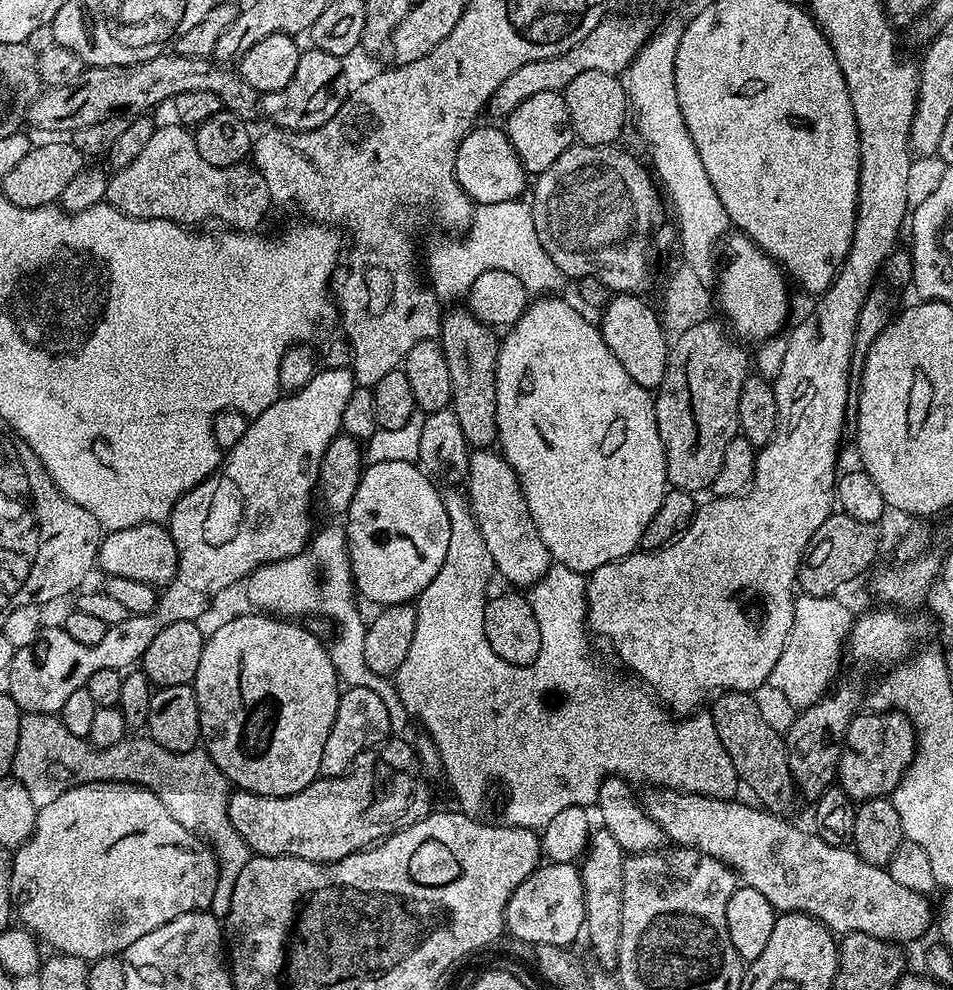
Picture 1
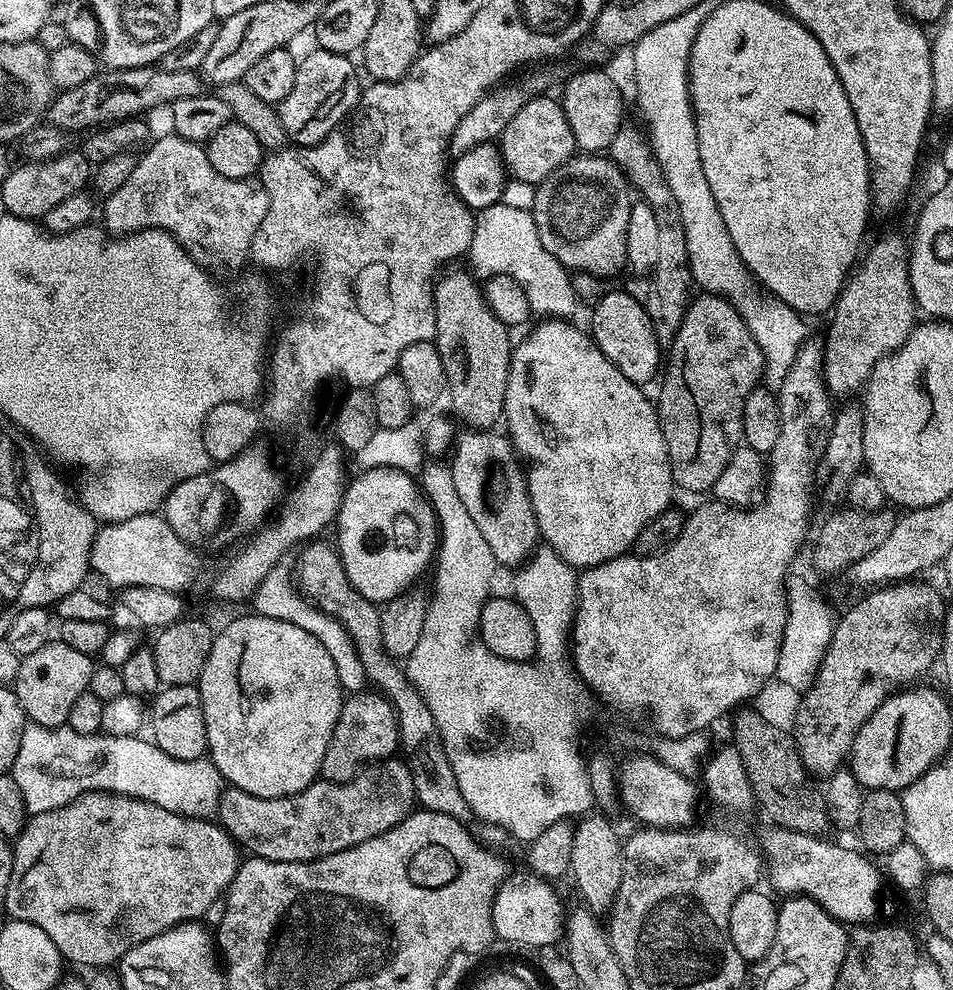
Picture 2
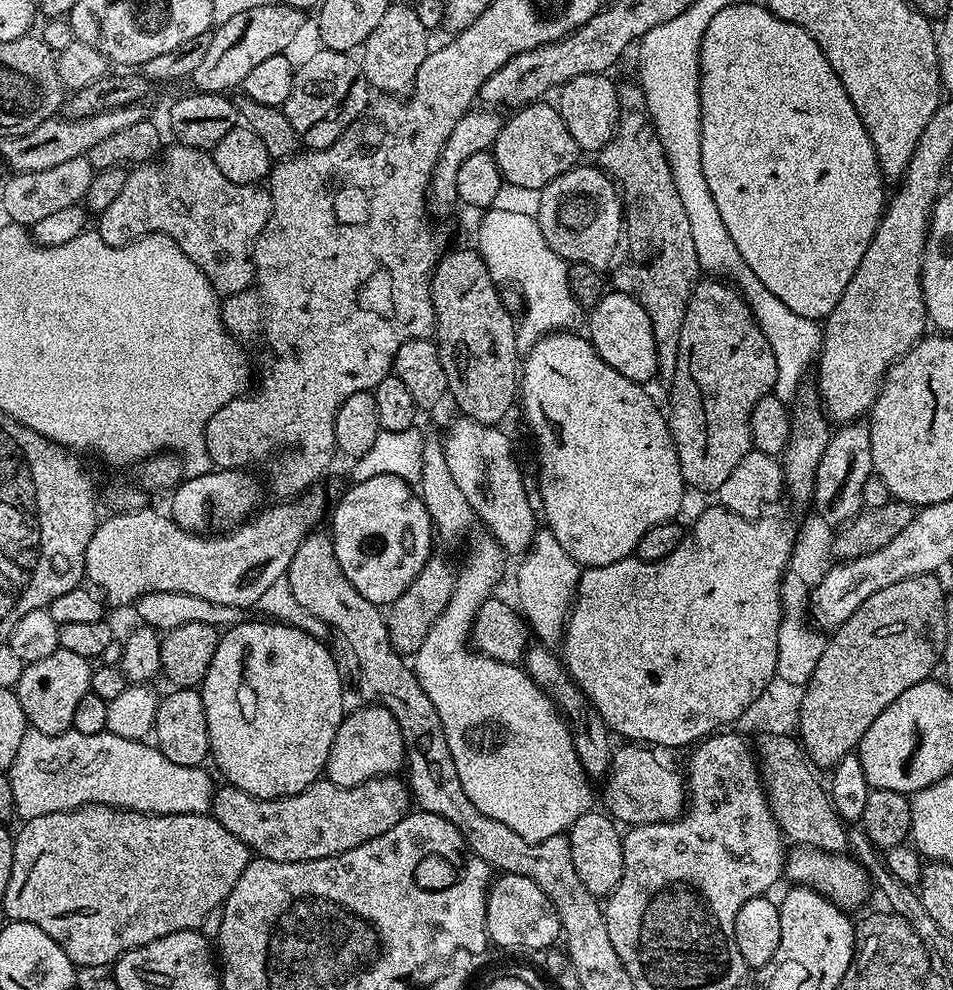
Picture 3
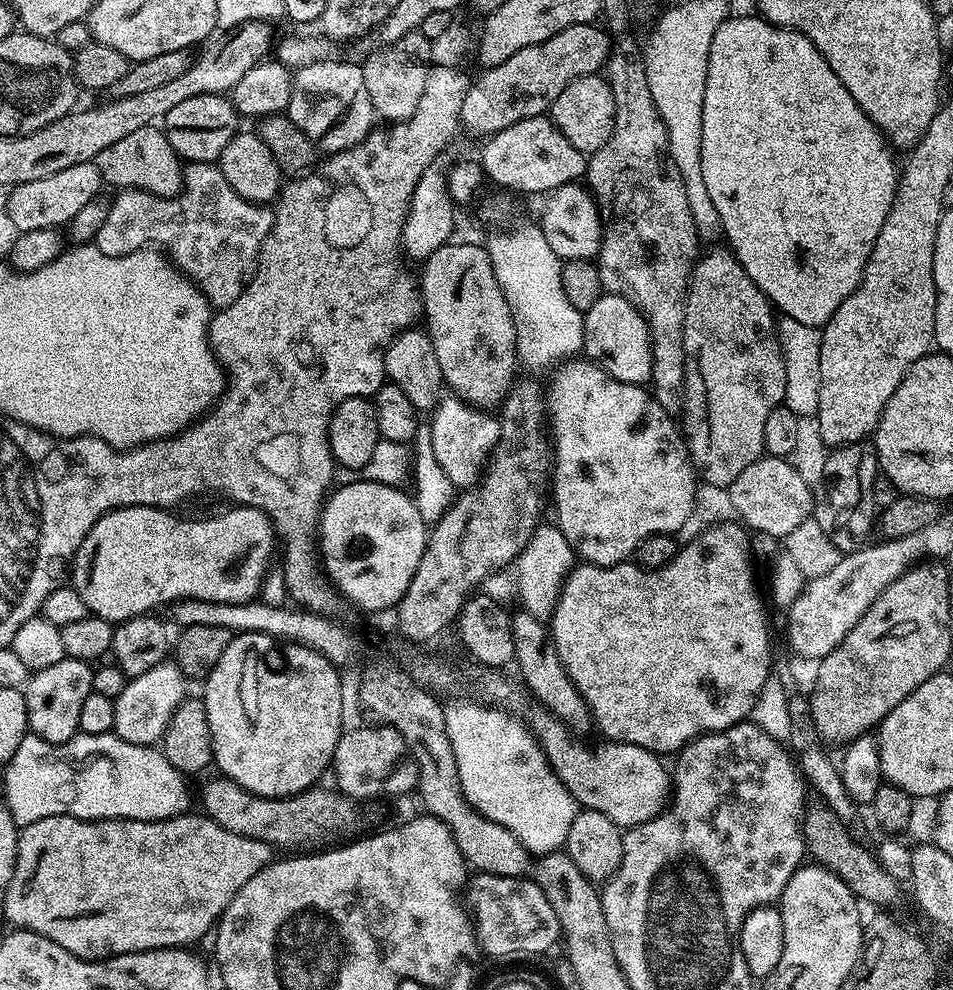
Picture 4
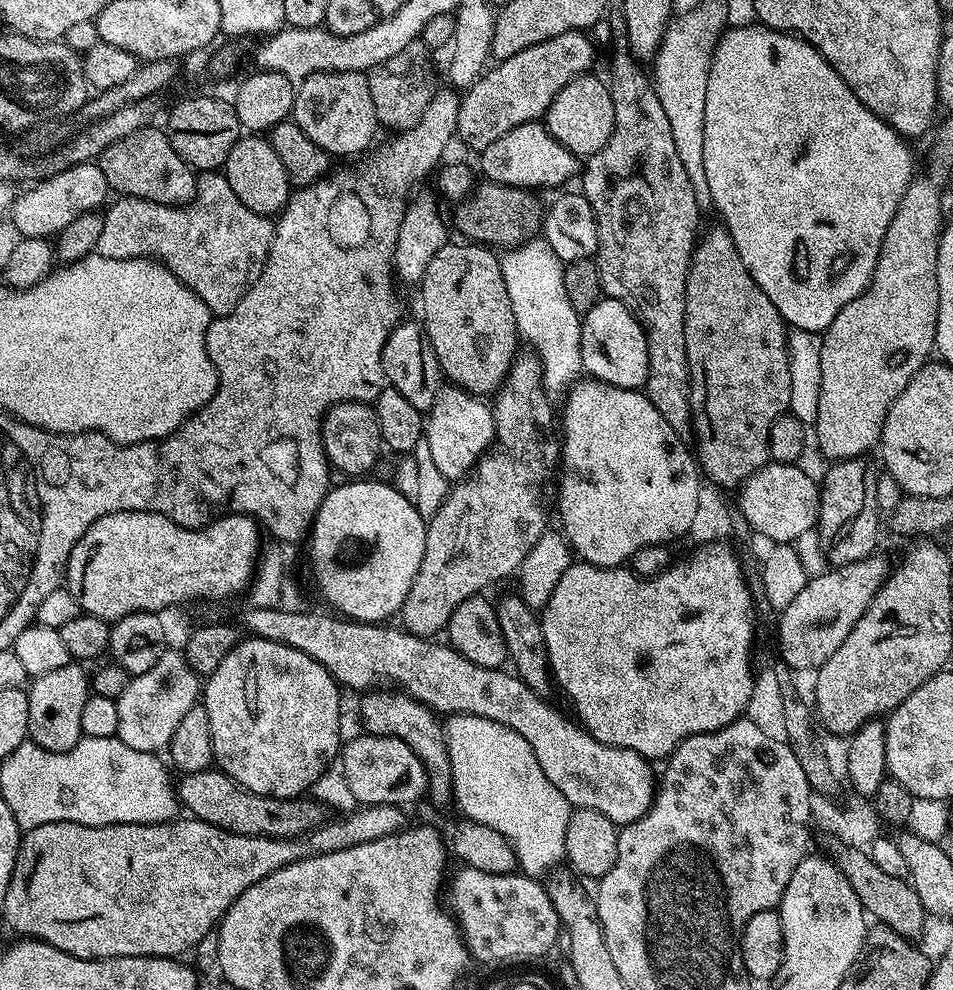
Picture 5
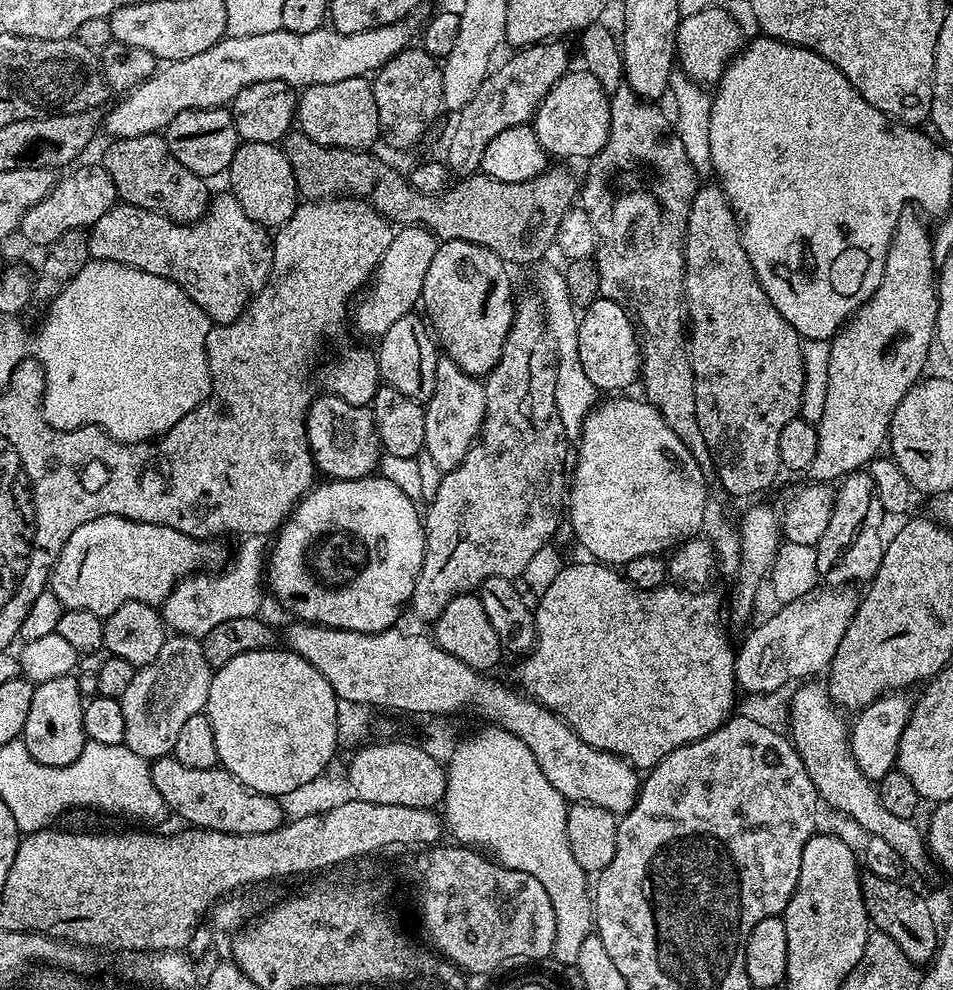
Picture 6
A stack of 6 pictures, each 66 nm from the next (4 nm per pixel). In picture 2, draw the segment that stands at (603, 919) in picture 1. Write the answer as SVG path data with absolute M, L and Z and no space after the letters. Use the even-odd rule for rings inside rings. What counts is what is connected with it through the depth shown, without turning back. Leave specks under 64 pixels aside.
M588 814L575 825L574 846L570 850L570 877L580 891L583 907L593 913L607 913L616 901L618 886L622 886L624 846L622 836L616 833L609 817L604 814Z

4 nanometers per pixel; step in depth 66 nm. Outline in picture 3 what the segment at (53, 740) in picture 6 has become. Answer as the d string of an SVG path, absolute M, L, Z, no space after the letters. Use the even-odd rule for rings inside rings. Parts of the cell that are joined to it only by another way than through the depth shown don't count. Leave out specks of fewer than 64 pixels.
M62 647L56 648L54 654L46 654L46 658L38 658L38 662L24 665L22 678L16 683L14 691L18 702L22 702L29 725L51 736L69 731L74 718L74 706L78 706L82 694L90 690L92 669L89 660L78 654L70 654L70 650Z

